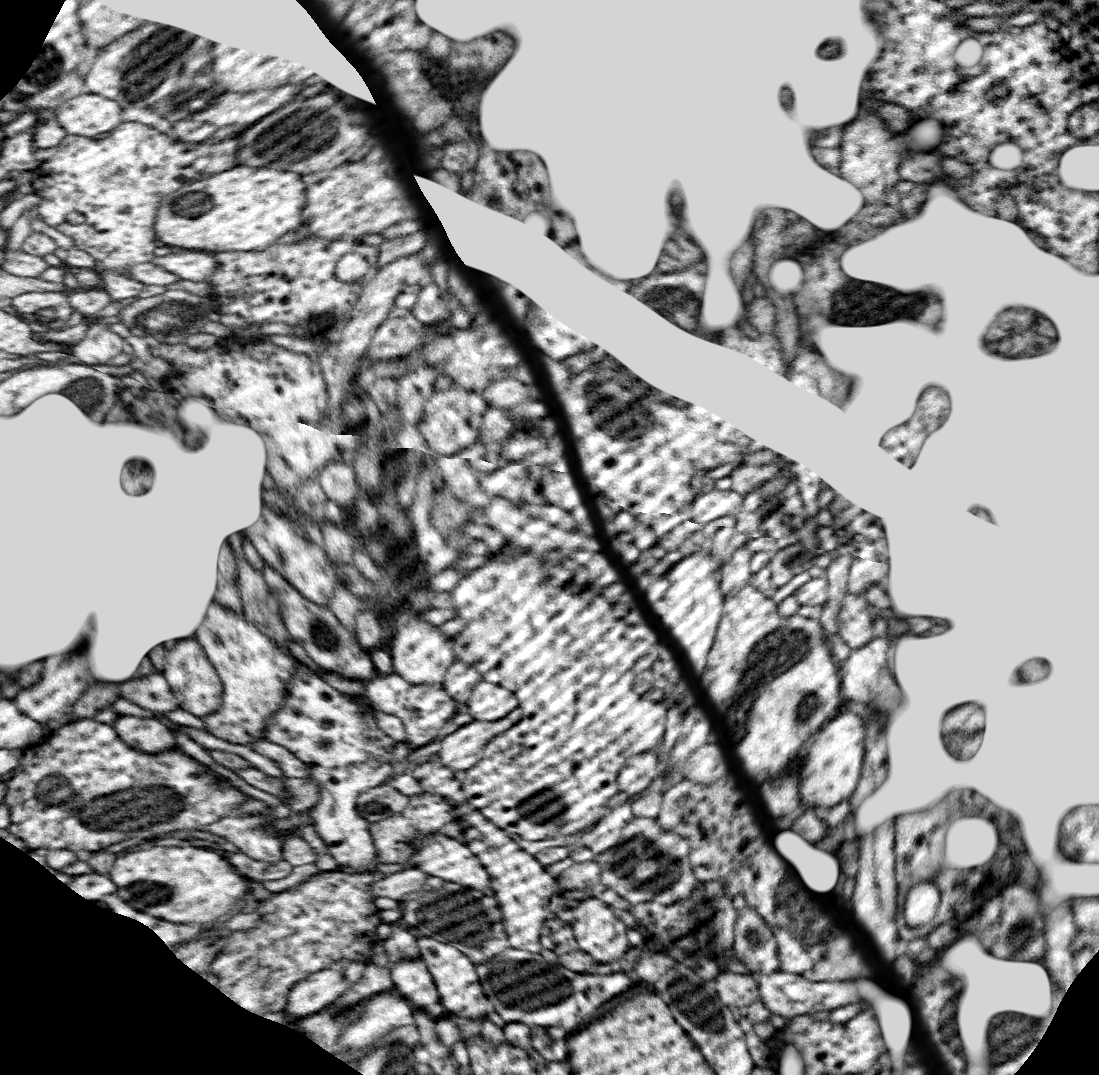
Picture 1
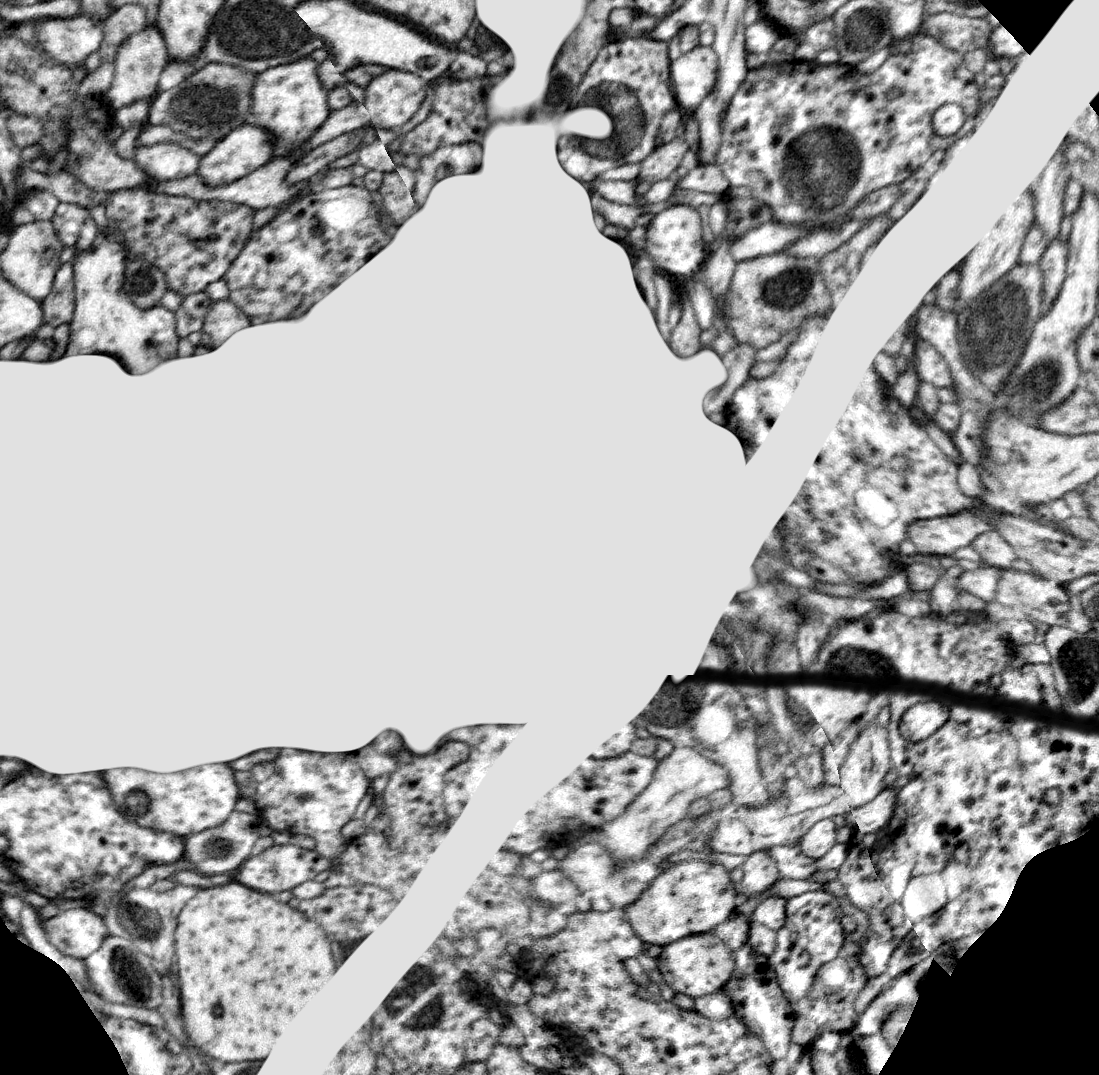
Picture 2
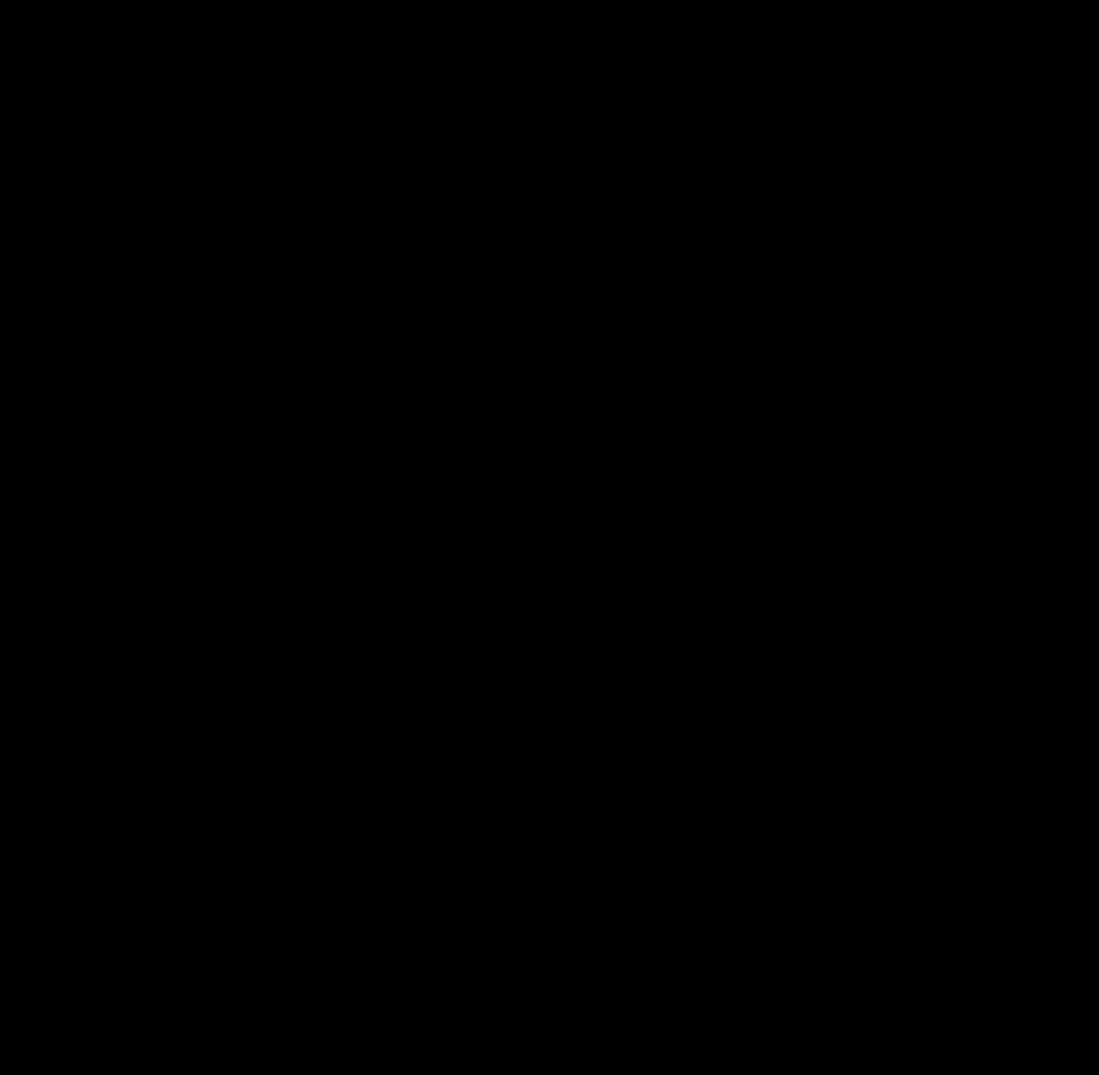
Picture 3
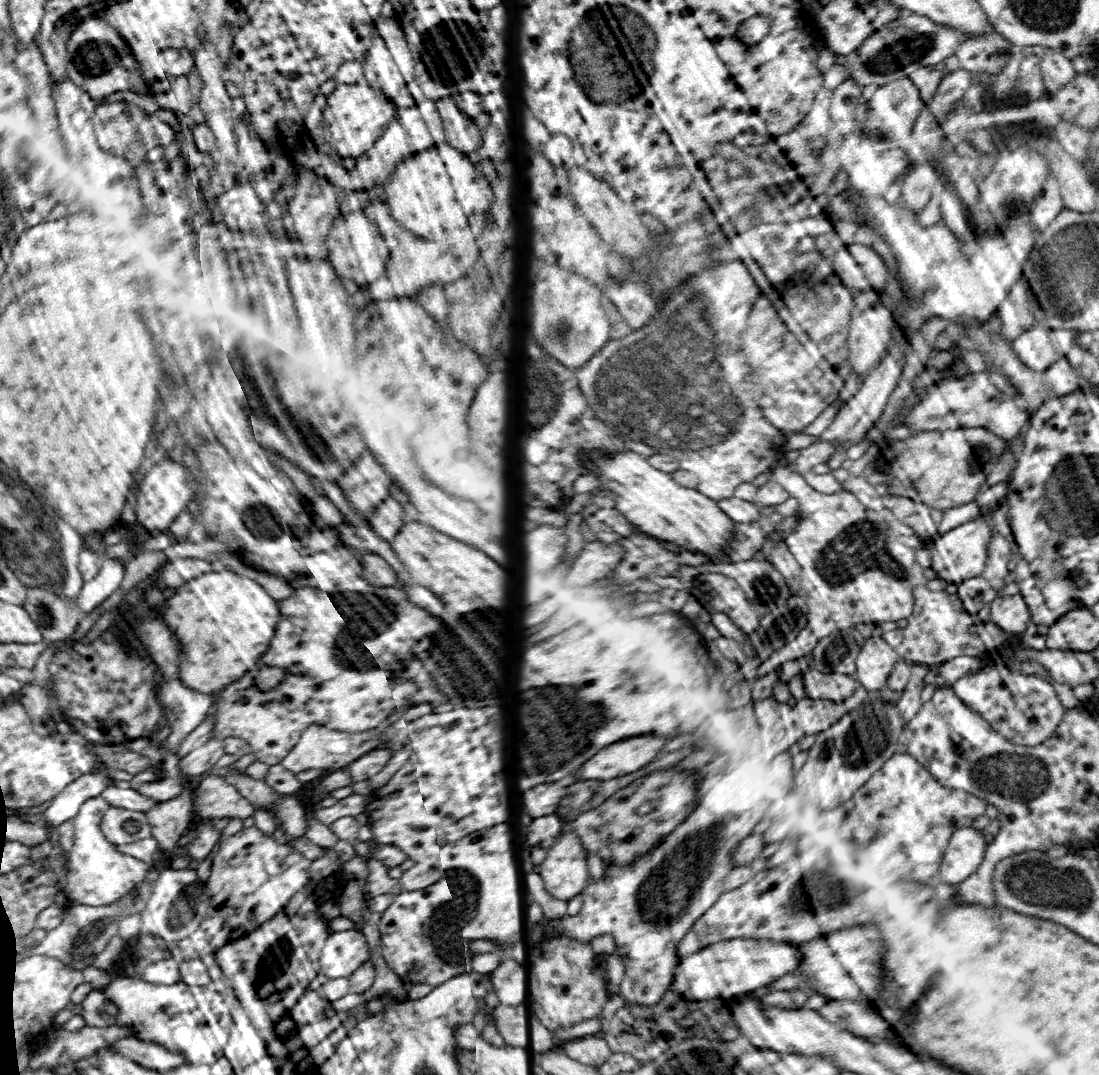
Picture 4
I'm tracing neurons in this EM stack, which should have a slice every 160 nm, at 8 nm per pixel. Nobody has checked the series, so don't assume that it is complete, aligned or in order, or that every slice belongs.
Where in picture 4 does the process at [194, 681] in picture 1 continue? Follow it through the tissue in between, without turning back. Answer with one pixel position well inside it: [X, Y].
[345, 950]

